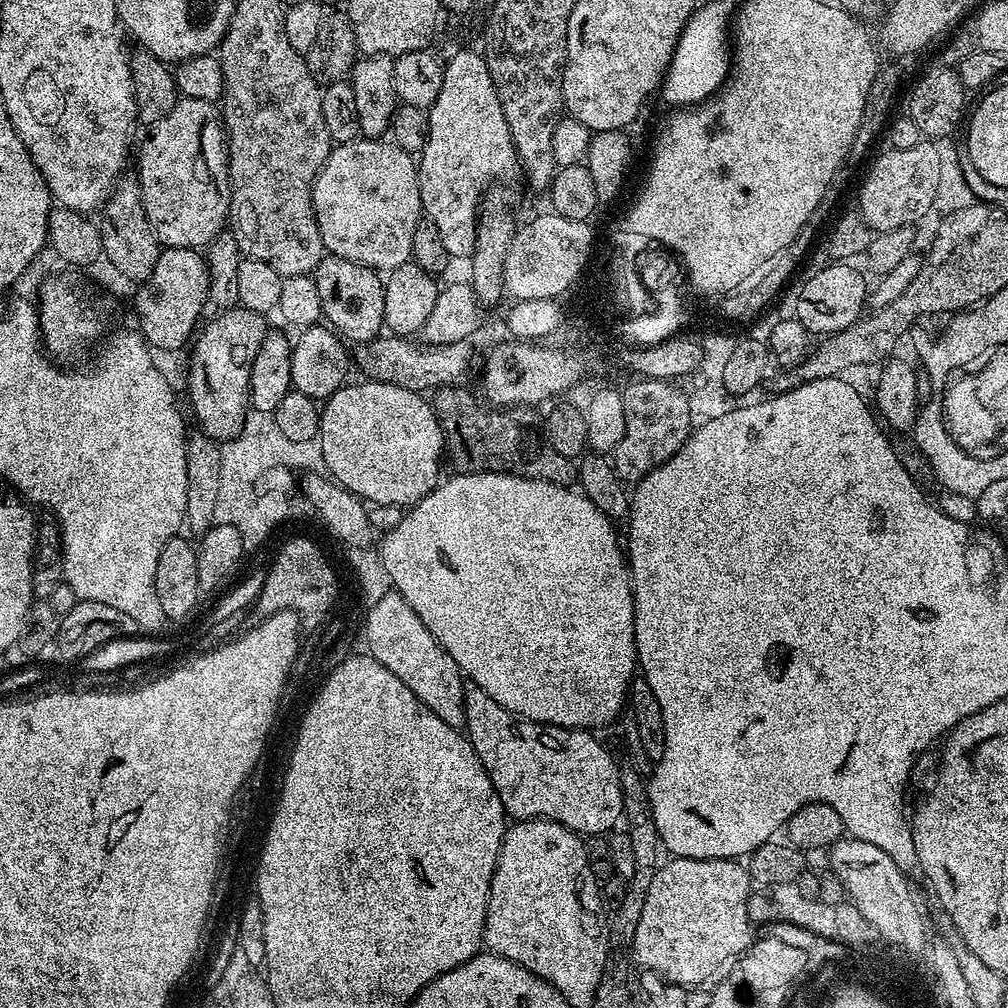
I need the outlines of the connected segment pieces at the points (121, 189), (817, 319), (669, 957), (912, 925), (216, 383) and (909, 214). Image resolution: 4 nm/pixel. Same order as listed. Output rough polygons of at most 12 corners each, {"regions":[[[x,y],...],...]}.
{"regions":[[[121,179],[102,209],[107,263],[144,276],[162,245],[139,179]],[[828,262],[801,286],[794,316],[809,334],[860,319],[870,284]],[[736,860],[656,869],[630,956],[670,984],[753,945]],[[840,837],[831,873],[873,931],[905,955],[926,926],[895,857]],[[230,308],[199,329],[188,396],[199,431],[243,426],[250,366],[270,331]],[[932,142],[889,147],[860,184],[873,233],[915,225],[936,204]]]}

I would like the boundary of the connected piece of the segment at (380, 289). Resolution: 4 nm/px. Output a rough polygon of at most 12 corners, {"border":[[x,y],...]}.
{"border":[[326,254],[314,279],[323,319],[362,345],[384,328],[377,269]]}

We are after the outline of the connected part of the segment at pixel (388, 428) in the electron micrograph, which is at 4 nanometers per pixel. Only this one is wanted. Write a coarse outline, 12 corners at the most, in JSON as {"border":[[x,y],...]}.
{"border":[[364,378],[323,401],[319,459],[369,505],[441,479],[421,393]]}

